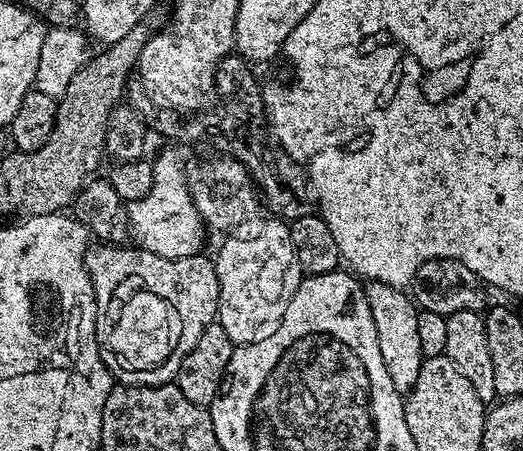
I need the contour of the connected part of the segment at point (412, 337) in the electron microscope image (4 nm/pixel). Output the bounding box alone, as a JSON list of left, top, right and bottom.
[364,282,426,394]

